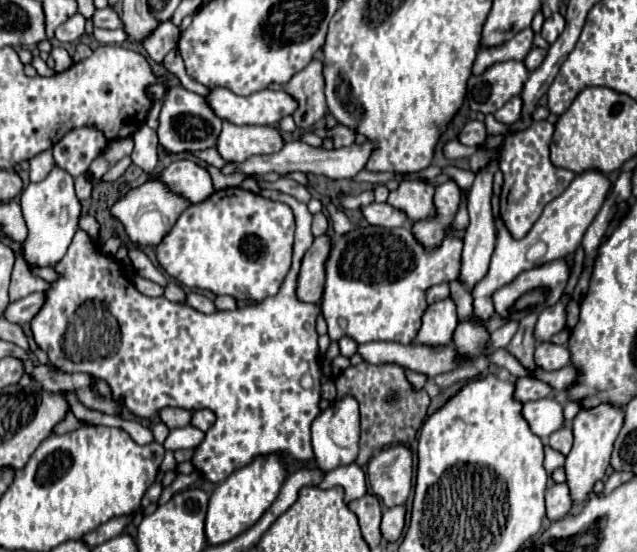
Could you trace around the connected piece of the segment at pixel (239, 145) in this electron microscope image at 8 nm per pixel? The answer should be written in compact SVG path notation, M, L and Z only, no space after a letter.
M224 120L218 152L226 162L244 162L256 154L274 154L284 146L276 126L236 126Z

